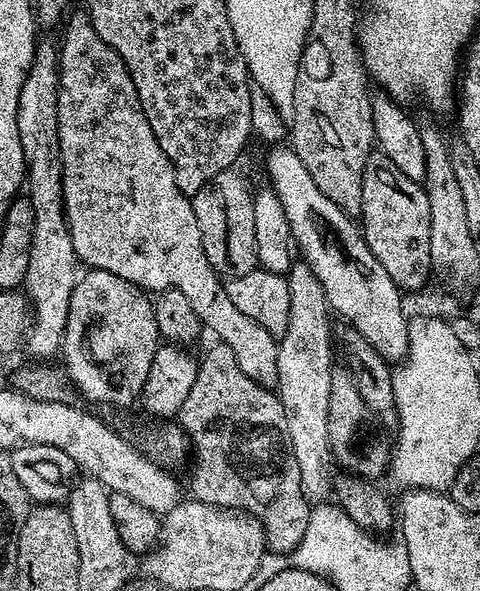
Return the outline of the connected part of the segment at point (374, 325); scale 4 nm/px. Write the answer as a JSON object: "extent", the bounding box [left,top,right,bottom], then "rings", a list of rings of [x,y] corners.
{"extent":[268,148,408,364],"rings":[[[290,148],[269,150],[272,150],[268,154],[268,178],[272,181],[269,182],[270,188],[280,197],[280,203],[286,212],[286,220],[290,220],[290,232],[295,249],[299,257],[307,262],[308,267],[318,276],[329,307],[335,313],[337,310],[349,325],[355,327],[385,362],[389,364],[403,362],[408,354],[408,318],[400,307],[402,291],[394,284],[394,280],[390,280],[390,275],[386,272],[386,268],[382,268],[374,252],[370,252],[364,239],[364,231],[358,225],[357,219],[346,213],[338,204],[334,204],[334,200],[330,200],[330,196],[326,196],[326,192],[322,192],[322,188],[314,184],[310,172],[306,172],[306,164],[298,160],[293,150]]]}

